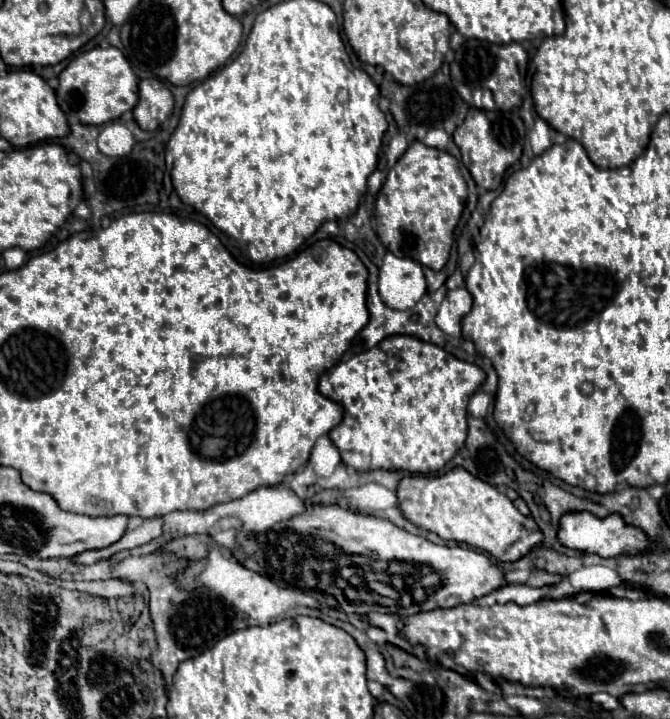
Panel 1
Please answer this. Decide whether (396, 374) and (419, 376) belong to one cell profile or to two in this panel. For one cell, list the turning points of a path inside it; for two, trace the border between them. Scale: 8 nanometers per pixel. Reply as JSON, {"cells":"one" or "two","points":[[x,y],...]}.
{"cells":"one","points":[[407,373]]}

